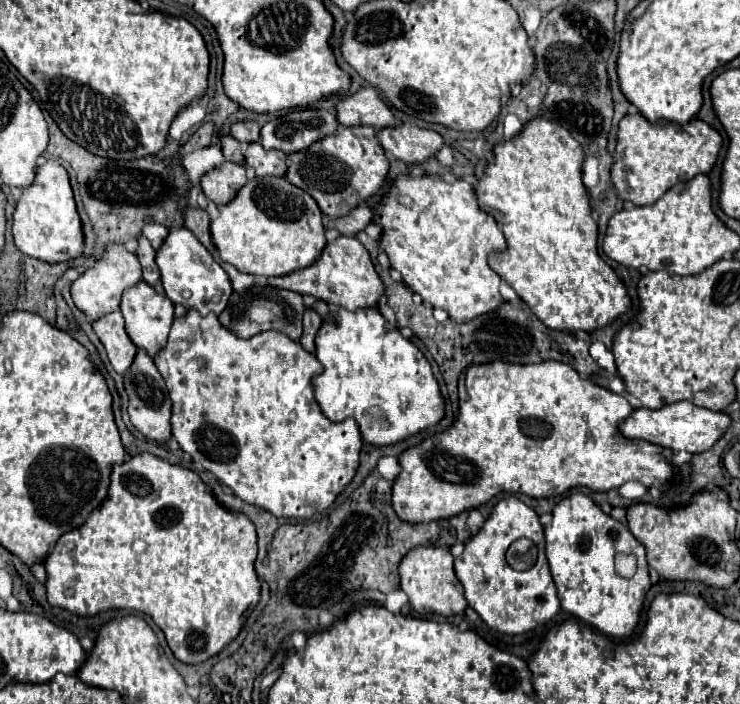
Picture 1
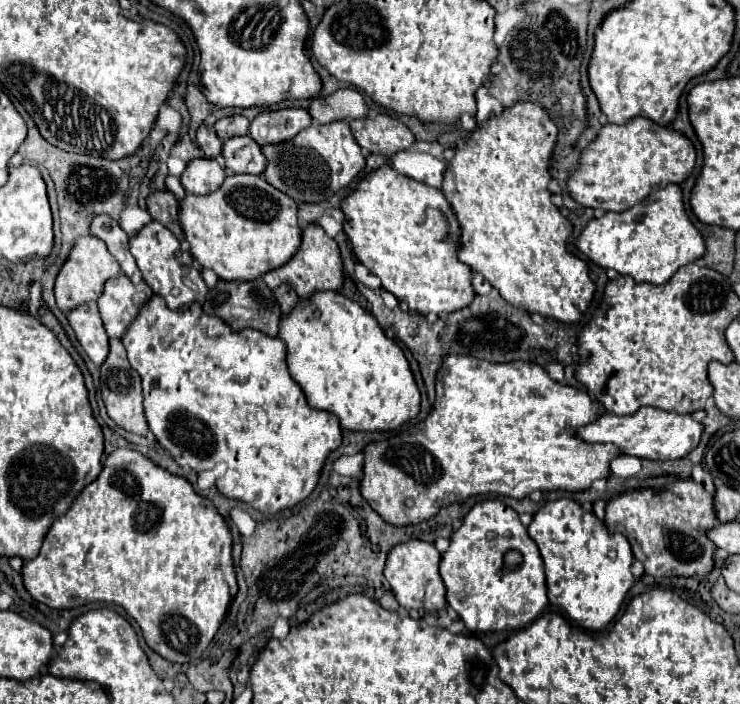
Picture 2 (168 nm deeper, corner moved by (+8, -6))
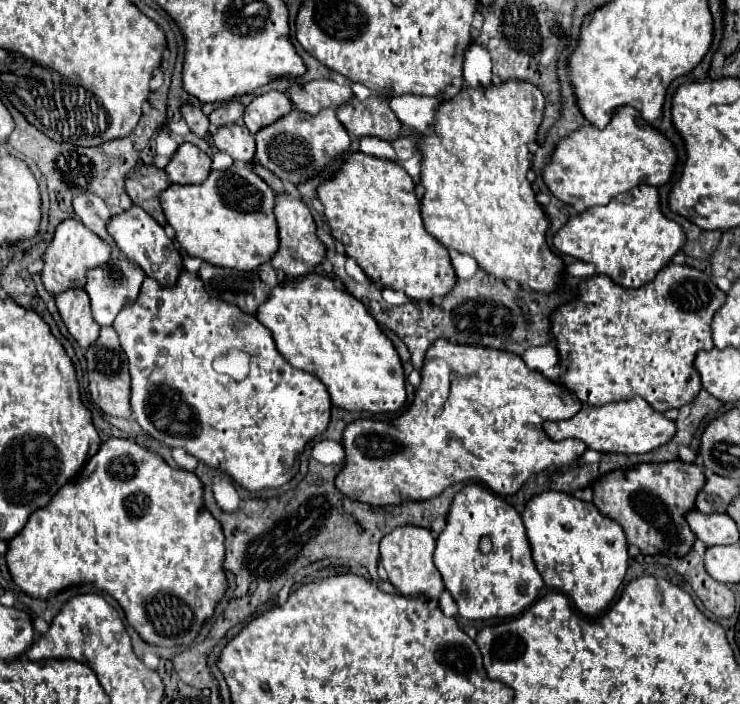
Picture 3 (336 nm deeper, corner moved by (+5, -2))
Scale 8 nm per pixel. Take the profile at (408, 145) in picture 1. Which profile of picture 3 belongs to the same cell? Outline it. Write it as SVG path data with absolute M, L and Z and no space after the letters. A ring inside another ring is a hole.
M369 97L367 101L351 99L351 103L339 107L337 115L349 135L357 139L377 135L379 139L395 141L403 129L389 107L389 101L381 97Z

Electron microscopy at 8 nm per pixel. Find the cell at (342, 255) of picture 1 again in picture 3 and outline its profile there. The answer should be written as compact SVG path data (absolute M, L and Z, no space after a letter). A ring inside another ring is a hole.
M277 195L277 223L281 229L281 247L277 255L273 255L271 267L281 269L289 279L303 277L307 273L317 271L323 259L327 257L327 247L317 237L317 225L307 205L303 201L293 199L291 195Z

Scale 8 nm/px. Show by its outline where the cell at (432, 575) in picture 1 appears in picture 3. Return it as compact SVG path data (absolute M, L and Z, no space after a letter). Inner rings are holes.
M405 525L397 527L393 533L381 539L381 565L387 571L387 579L395 585L395 589L405 597L423 597L423 599L439 599L445 591L441 573L433 565L435 539L429 529Z

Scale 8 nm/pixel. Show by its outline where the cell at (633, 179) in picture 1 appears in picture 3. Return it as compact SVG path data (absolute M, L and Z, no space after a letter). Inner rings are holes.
M621 107L613 115L613 119L607 127L599 129L595 125L585 125L585 127L577 129L575 133L571 133L569 137L561 139L551 163L543 171L543 179L545 179L547 187L551 189L551 193L557 199L561 199L563 203L595 207L595 205L609 203L613 197L627 193L637 185L655 185L655 187L665 185L671 179L677 161L679 161L679 157L677 157L673 143L661 131L657 131L647 121L643 121L635 107Z

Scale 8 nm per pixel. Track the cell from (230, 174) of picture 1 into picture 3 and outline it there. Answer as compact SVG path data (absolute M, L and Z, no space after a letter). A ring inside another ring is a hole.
M183 143L173 155L165 173L169 175L171 183L183 183L183 185L203 183L211 173L211 157L201 149L197 149L195 145Z

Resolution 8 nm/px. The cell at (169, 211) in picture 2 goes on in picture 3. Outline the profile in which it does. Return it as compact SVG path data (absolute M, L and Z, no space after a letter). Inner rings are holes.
M153 165L135 169L135 173L131 177L127 177L127 181L125 181L127 193L133 199L133 203L139 205L141 209L145 209L161 225L167 225L167 219L163 215L159 197L169 185L171 183L167 179L167 173Z

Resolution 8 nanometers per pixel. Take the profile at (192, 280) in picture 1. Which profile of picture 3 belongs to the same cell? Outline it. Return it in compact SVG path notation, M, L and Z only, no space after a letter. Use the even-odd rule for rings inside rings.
M133 205L129 211L111 217L109 233L113 235L115 243L125 253L125 257L129 261L133 261L135 265L139 265L147 273L147 277L155 279L161 287L177 285L179 275L183 271L183 257L181 257L179 249L175 247L175 243L165 235L163 227L149 213L141 211L141 207L137 207L137 205Z

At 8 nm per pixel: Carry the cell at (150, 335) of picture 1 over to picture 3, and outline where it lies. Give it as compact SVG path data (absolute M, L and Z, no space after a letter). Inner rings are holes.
M123 255L113 257L105 267L97 267L95 271L91 271L87 275L87 285L85 291L91 297L91 311L93 311L93 319L99 325L113 325L113 319L117 317L117 313L135 303L137 293L141 289L141 283L145 281L145 271L141 271L141 267L133 265L129 259L125 259Z

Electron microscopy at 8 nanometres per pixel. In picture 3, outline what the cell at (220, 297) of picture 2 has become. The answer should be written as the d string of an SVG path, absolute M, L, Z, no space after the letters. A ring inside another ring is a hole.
M203 263L199 277L211 297L233 303L251 315L257 315L259 305L263 305L269 297L269 289L261 281L259 271L229 271Z

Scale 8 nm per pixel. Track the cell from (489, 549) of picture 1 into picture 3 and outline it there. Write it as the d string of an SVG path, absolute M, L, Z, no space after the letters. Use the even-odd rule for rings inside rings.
M477 483L465 487L453 499L447 527L437 537L435 567L443 575L447 591L455 599L459 615L465 619L517 617L539 599L545 587L543 577L533 563L521 513ZM485 535L493 543L493 549L487 555L479 551L479 541Z

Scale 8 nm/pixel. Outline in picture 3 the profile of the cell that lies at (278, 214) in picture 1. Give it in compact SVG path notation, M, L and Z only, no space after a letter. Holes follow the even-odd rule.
M231 165L225 171L211 171L205 183L199 185L171 185L161 193L161 207L175 229L179 245L187 251L189 257L199 257L205 263L237 269L237 271L253 271L263 263L269 263L279 247L279 227L275 219L275 197L277 193L255 173L251 173L245 165Z

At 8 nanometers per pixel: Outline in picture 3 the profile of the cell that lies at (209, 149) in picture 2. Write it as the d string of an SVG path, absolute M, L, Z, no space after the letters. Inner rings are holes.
M185 105L181 109L183 113L183 119L187 121L189 129L197 135L197 137L207 137L209 135L209 117L199 109L199 107L191 107L191 105Z

